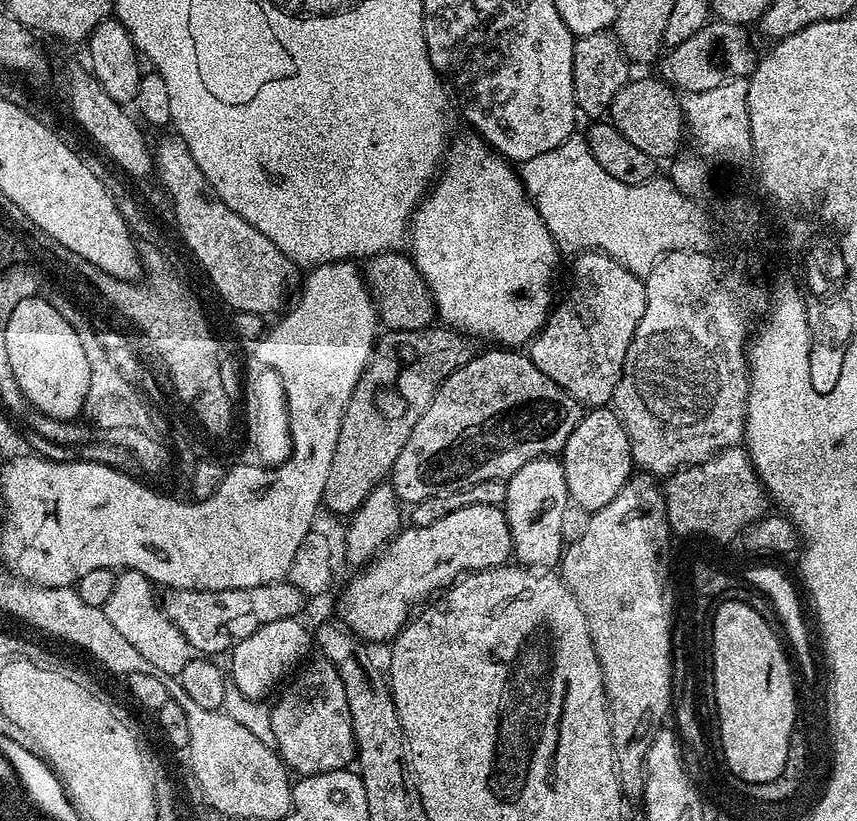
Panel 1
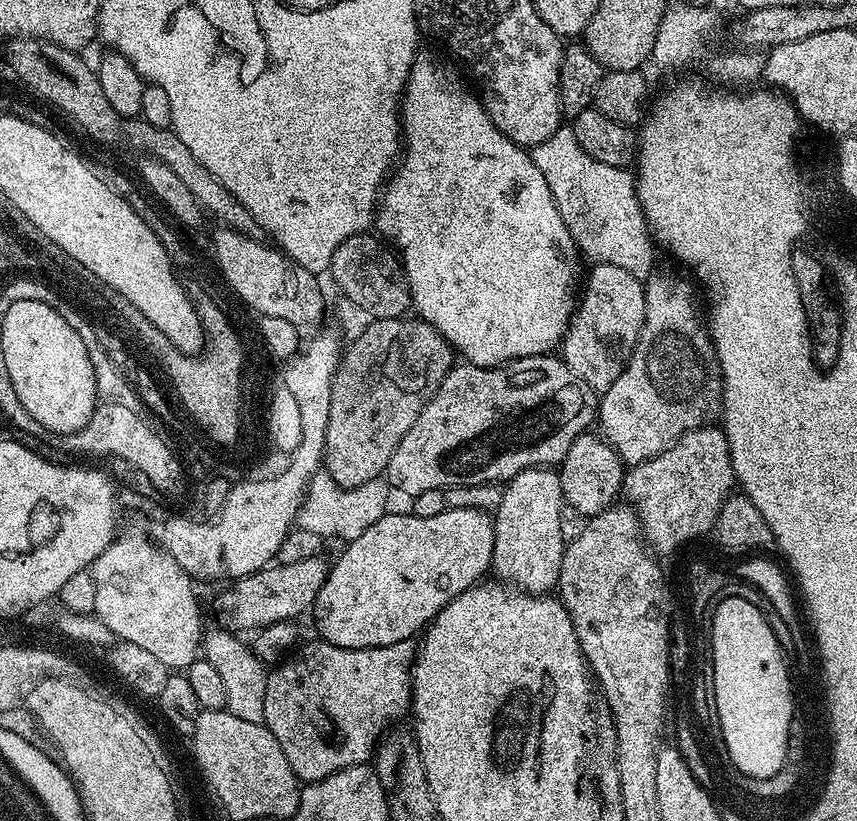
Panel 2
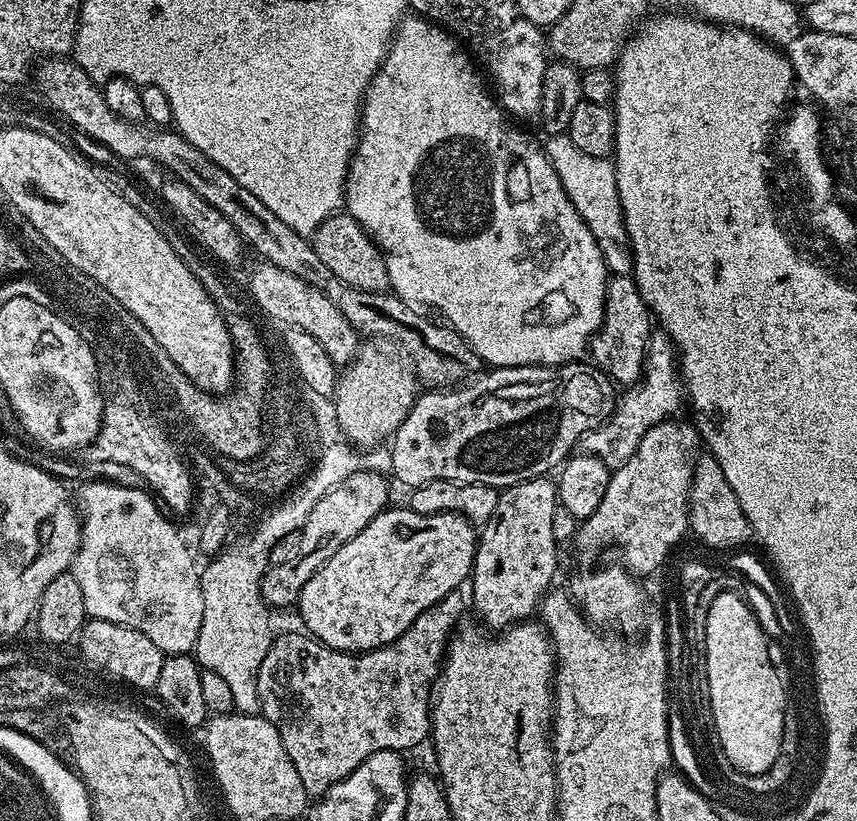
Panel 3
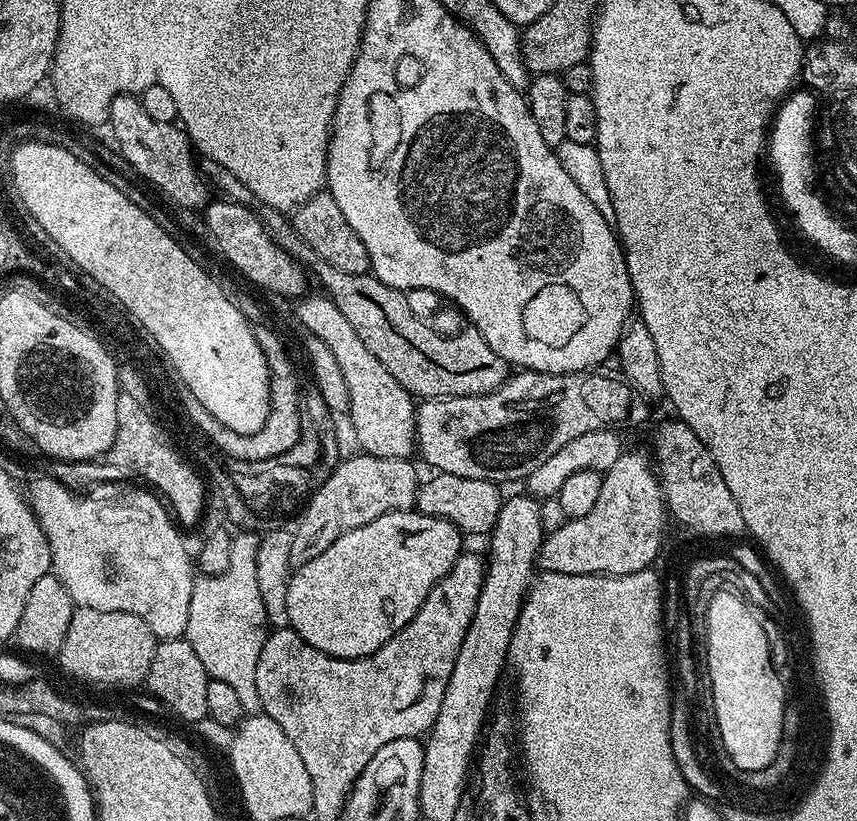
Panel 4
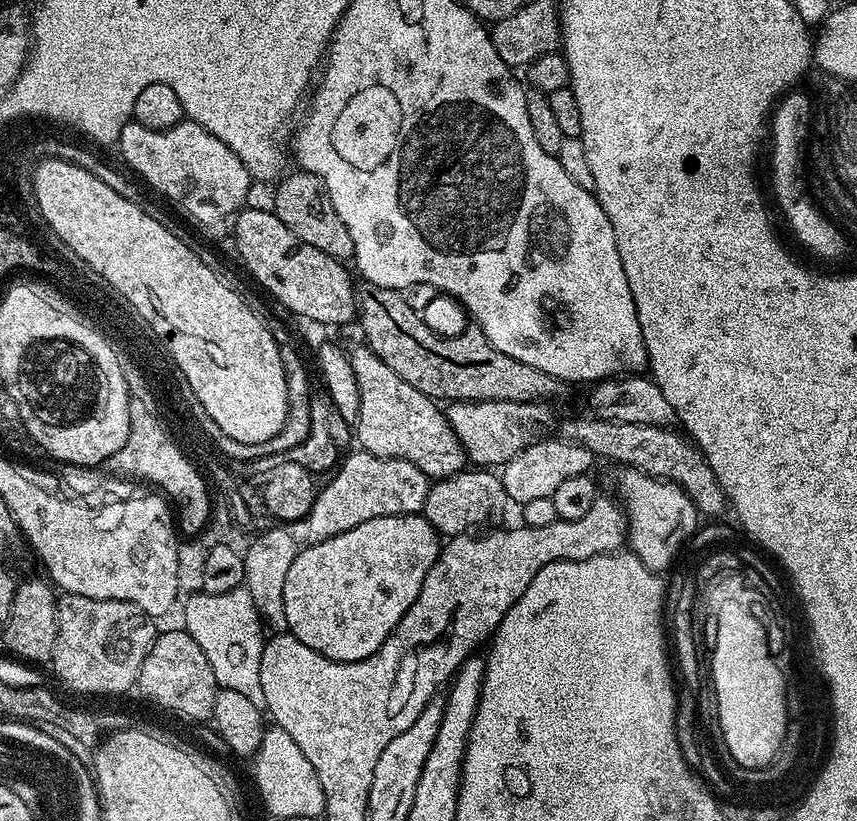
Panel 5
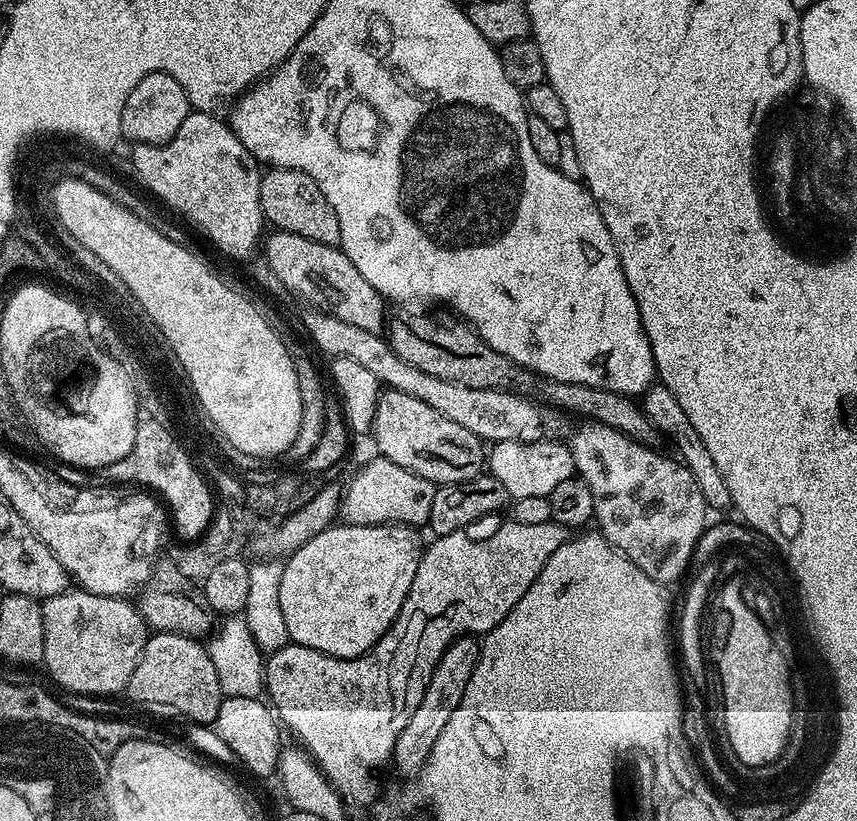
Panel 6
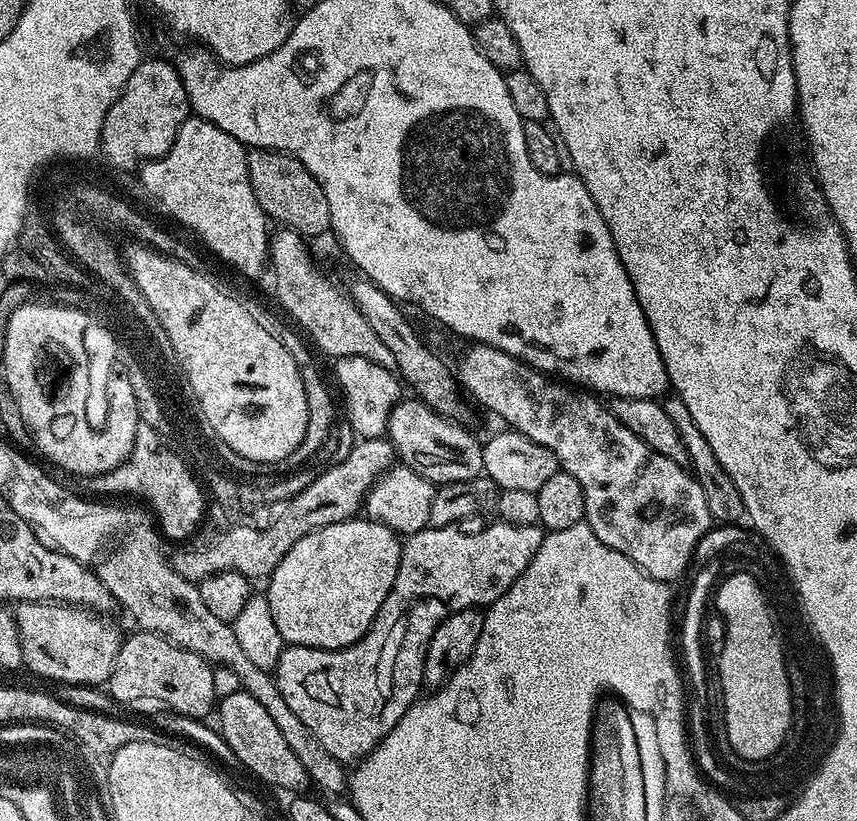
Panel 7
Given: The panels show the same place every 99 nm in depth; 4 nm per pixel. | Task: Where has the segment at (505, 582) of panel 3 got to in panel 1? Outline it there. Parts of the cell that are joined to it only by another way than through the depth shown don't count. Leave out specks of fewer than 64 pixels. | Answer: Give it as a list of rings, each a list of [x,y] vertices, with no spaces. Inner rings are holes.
[[[551,455],[539,456],[534,462],[526,462],[507,482],[502,507],[512,535],[513,557],[524,566],[559,565],[566,547],[562,538],[562,514],[570,503],[563,463]]]

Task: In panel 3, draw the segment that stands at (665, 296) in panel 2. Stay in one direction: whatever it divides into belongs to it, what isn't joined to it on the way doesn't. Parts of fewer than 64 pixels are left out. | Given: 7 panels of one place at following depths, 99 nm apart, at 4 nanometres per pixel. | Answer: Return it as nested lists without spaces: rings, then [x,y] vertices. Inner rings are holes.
[[[656,330],[652,333],[652,341],[648,343],[648,353],[644,359],[644,373],[628,392],[616,401],[616,409],[612,417],[604,424],[599,424],[585,436],[581,436],[579,451],[586,456],[598,458],[609,470],[622,466],[634,450],[638,450],[638,442],[652,426],[658,426],[663,420],[675,417],[676,412],[686,400],[686,389],[680,374],[676,346],[666,333]]]

